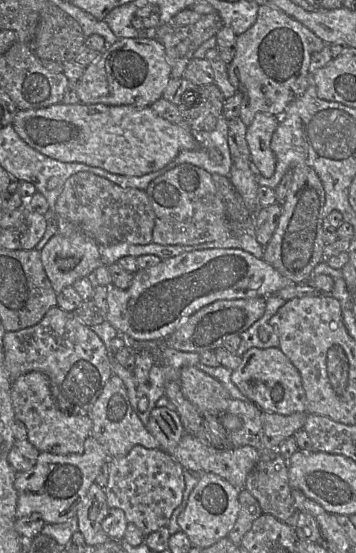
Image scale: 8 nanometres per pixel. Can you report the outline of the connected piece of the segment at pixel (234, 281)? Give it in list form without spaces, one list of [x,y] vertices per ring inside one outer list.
[[[206,249],[182,253],[178,256],[162,260],[158,265],[138,270],[130,286],[121,290],[117,287],[107,287],[108,311],[106,320],[117,330],[136,340],[164,341],[184,321],[218,300],[248,299],[267,297],[284,287],[295,284],[283,276],[266,261],[256,258],[242,249]]]

